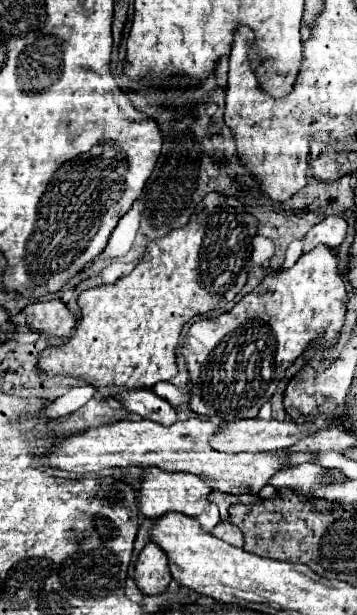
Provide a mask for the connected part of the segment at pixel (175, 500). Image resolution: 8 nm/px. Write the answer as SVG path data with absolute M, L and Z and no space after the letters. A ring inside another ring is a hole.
M144 468L140 472L140 480L142 486L138 490L138 508L146 518L160 518L166 512L180 512L196 518L200 528L206 532L220 522L216 504L206 500L212 490L208 490L208 486L204 486L204 482L200 482L200 478L196 478L194 474L184 474L184 472L168 474L158 468Z

